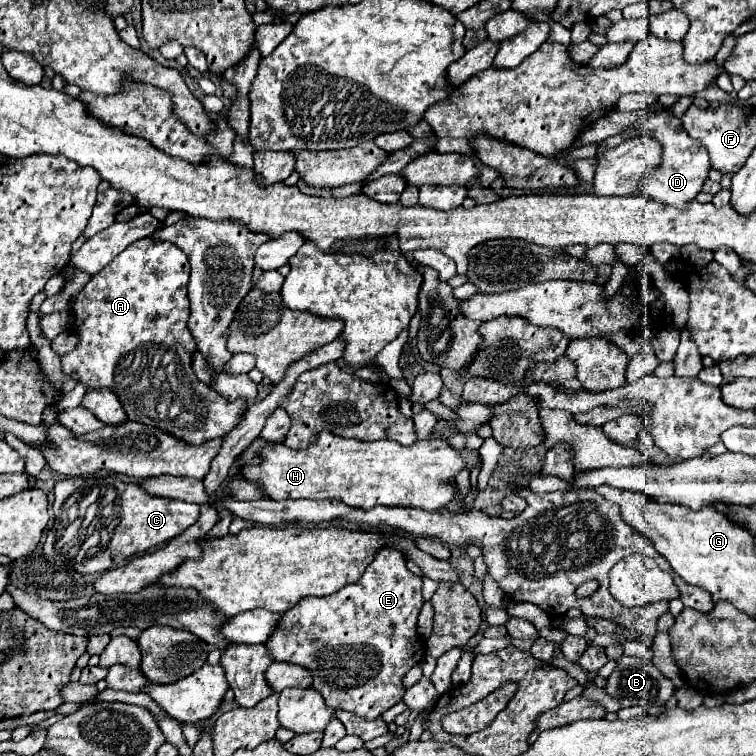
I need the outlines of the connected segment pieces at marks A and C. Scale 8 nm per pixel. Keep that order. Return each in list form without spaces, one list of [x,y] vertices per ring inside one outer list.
[[[142,238],[114,256],[108,266],[90,278],[86,288],[72,304],[74,316],[78,320],[76,332],[80,336],[80,344],[70,354],[62,356],[62,372],[76,372],[78,378],[88,384],[88,388],[110,388],[122,402],[130,420],[160,428],[182,442],[198,446],[228,434],[246,412],[246,400],[240,398],[230,402],[210,386],[200,384],[200,380],[194,376],[192,354],[196,352],[196,342],[186,328],[190,314],[186,288],[188,276],[190,262],[186,254],[170,242]]]
[[[128,484],[120,496],[120,524],[114,528],[112,536],[106,538],[108,542],[104,544],[104,548],[92,554],[88,560],[82,560],[80,564],[76,564],[76,570],[82,574],[94,574],[94,572],[104,572],[108,568],[124,564],[134,554],[146,552],[152,546],[158,546],[162,542],[168,542],[180,536],[186,528],[190,528],[198,520],[198,516],[200,516],[200,506],[196,504],[152,496],[142,486]]]

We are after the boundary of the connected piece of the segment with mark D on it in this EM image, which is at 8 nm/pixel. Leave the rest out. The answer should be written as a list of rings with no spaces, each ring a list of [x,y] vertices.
[[[662,106],[656,114],[652,112],[652,114],[642,116],[638,122],[628,126],[626,132],[628,130],[640,130],[640,134],[652,136],[654,140],[660,140],[660,146],[662,146],[660,168],[652,174],[640,178],[638,194],[652,198],[656,202],[674,206],[674,208],[688,206],[688,202],[694,200],[698,192],[702,192],[704,180],[708,178],[708,172],[710,172],[710,158],[708,158],[706,148],[698,140],[688,136],[688,132],[682,126],[681,119],[672,116],[670,108],[666,108],[666,106]]]

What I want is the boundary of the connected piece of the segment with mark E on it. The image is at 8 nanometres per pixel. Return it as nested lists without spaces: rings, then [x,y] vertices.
[[[382,548],[382,550],[376,554],[376,558],[372,560],[372,564],[368,564],[364,576],[362,576],[356,584],[348,584],[344,590],[338,590],[338,592],[334,592],[334,594],[330,594],[330,596],[324,596],[324,598],[304,598],[298,606],[294,606],[292,610],[288,610],[288,612],[282,616],[282,622],[280,622],[278,630],[274,632],[274,636],[266,642],[266,646],[268,646],[270,654],[274,656],[274,660],[306,666],[306,668],[310,670],[310,674],[312,674],[312,678],[314,678],[312,688],[318,690],[318,692],[324,696],[324,700],[326,700],[326,704],[328,704],[330,708],[334,708],[334,710],[348,710],[348,712],[354,712],[354,714],[364,716],[364,718],[368,718],[368,720],[374,720],[374,718],[382,716],[382,712],[386,712],[388,708],[392,708],[394,704],[398,704],[398,702],[402,700],[402,696],[404,696],[404,692],[406,692],[404,686],[402,686],[402,678],[404,678],[406,672],[408,672],[414,664],[418,664],[418,662],[422,660],[422,656],[424,656],[424,638],[418,636],[418,632],[416,632],[416,618],[418,618],[418,612],[420,612],[422,604],[424,604],[424,598],[422,598],[422,578],[414,576],[414,574],[406,568],[406,558],[404,558],[404,554],[402,554],[400,550],[396,550],[396,548]]]

